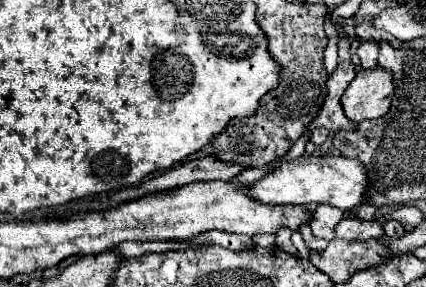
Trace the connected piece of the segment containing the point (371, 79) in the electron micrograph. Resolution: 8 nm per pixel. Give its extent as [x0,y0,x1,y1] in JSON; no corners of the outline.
[341,69,393,123]

